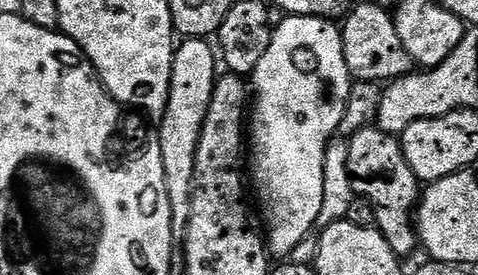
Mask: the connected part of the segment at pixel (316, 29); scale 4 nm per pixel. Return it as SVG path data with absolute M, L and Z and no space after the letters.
M287 16L283 23L274 27L269 52L261 56L253 81L253 109L249 114L249 178L259 189L259 206L267 221L265 241L268 251L275 256L289 256L316 229L315 221L324 195L327 144L336 137L349 100L353 79L347 73L340 27L326 18Z

